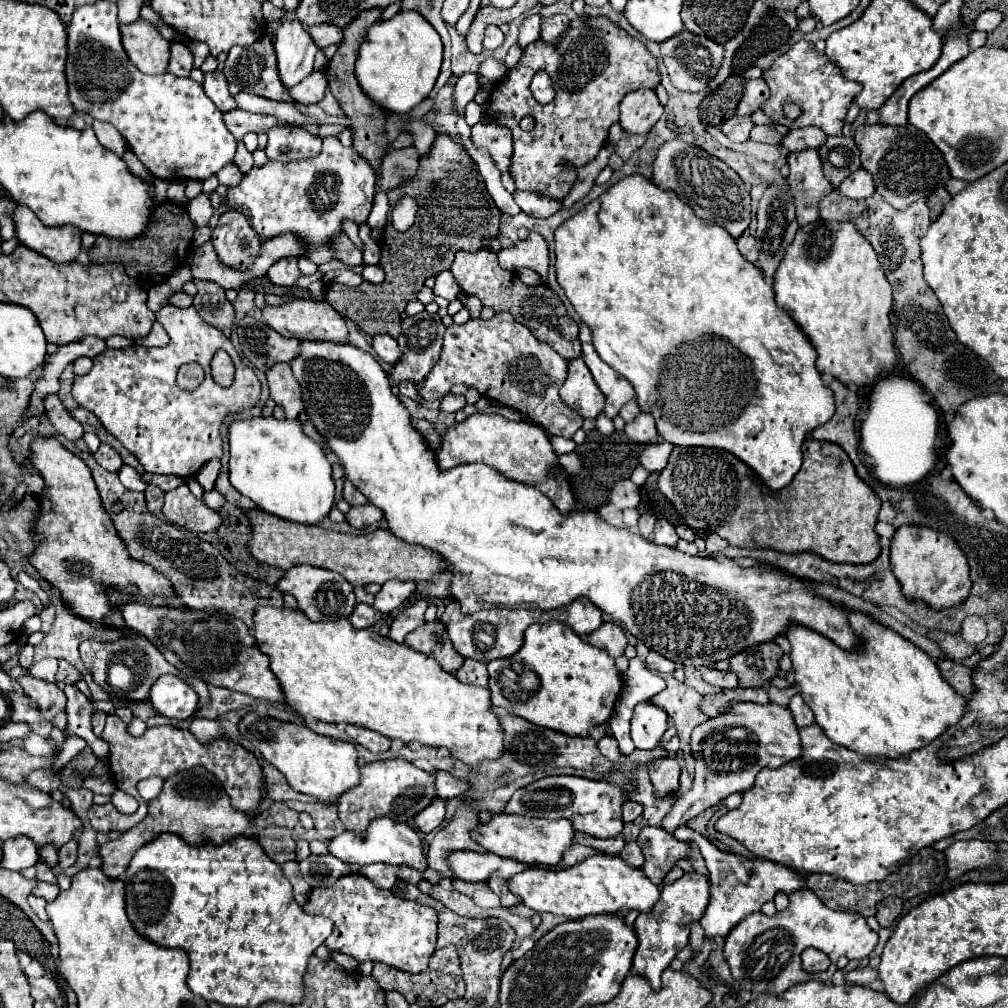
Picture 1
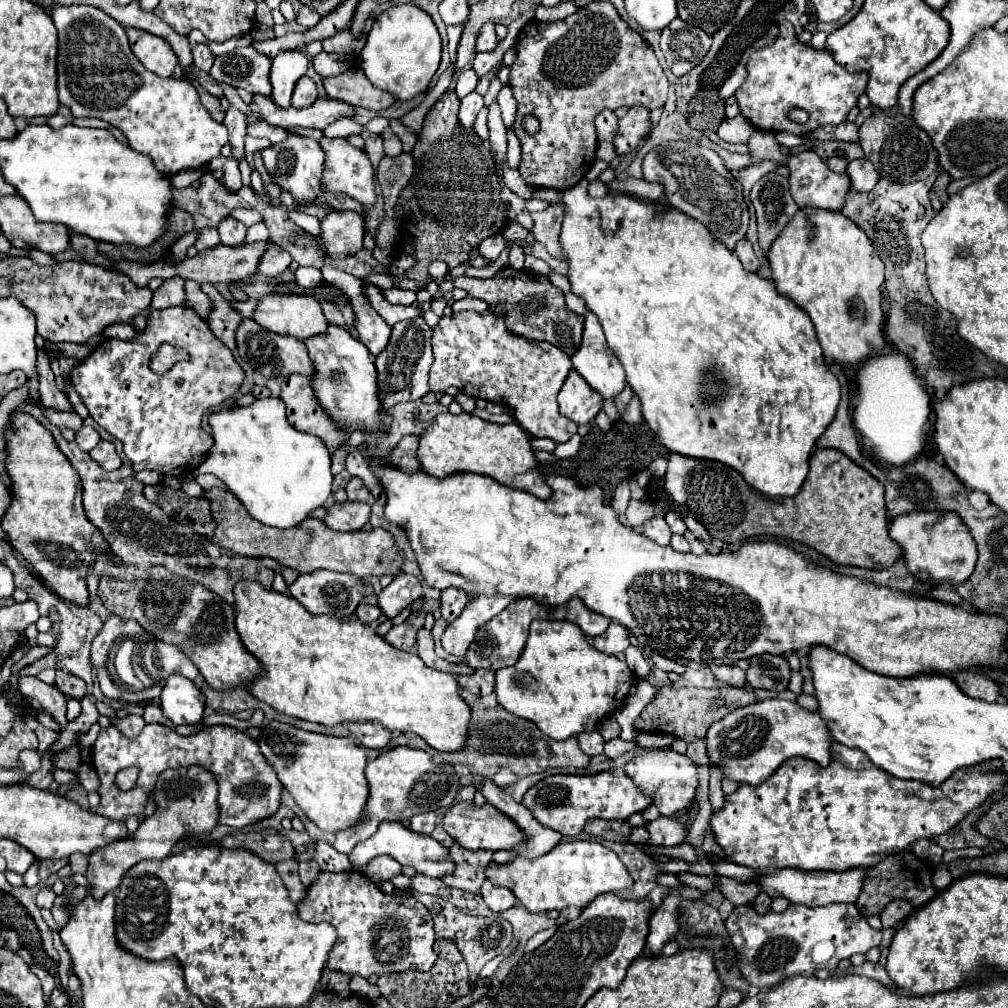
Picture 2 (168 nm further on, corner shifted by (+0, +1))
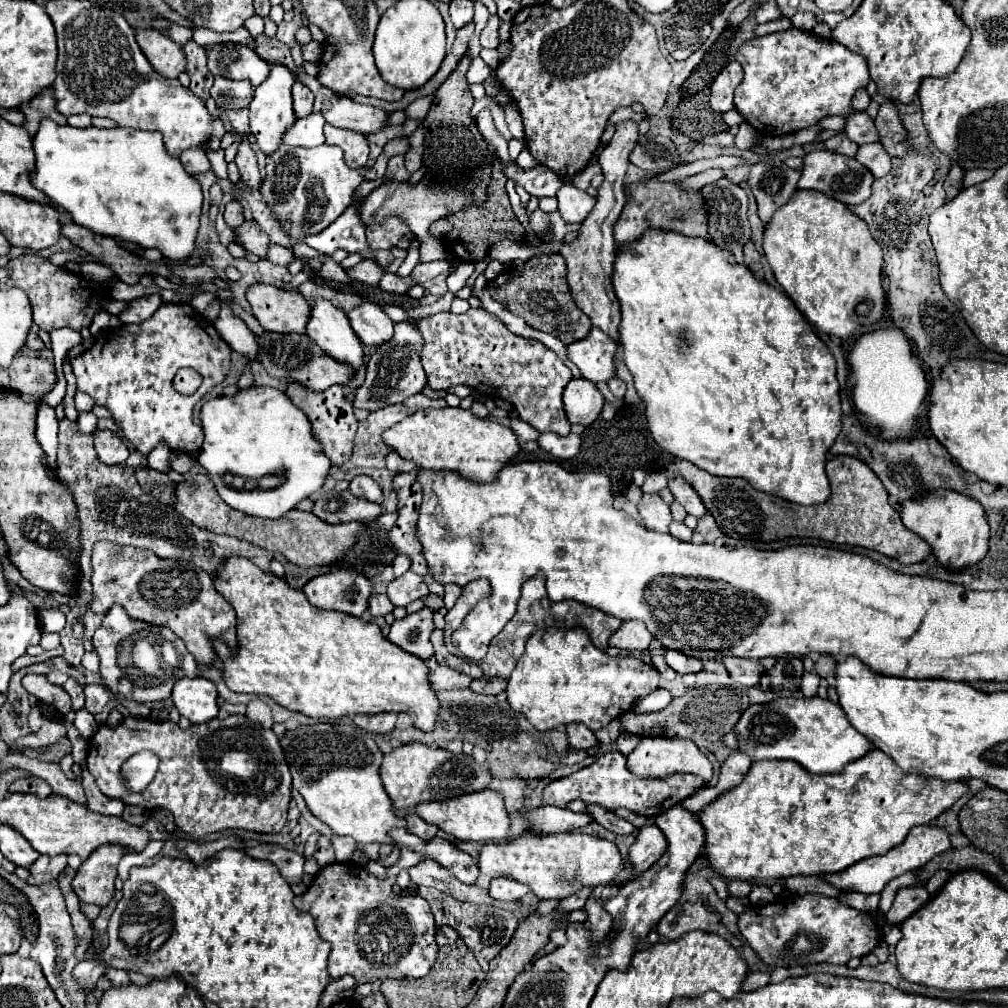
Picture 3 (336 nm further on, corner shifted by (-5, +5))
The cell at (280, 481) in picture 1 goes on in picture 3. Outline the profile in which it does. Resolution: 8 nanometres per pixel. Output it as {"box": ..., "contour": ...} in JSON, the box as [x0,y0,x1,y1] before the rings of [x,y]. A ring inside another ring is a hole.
{"box":[198,387,332,519],"contour":[[[252,387],[248,391],[242,389],[236,397],[212,399],[202,407],[200,419],[204,429],[204,445],[198,461],[212,477],[210,481],[214,483],[220,497],[232,509],[262,519],[280,519],[302,499],[318,491],[328,479],[332,463],[324,455],[320,443],[312,437],[306,415],[292,405],[284,391],[274,387]]]}

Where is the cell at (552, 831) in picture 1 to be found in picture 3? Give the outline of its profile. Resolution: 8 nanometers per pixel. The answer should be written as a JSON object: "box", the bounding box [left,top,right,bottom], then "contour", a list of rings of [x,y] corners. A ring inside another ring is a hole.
{"box":[418,789,510,843],"contour":[[[482,789],[476,793],[466,793],[448,801],[434,801],[418,805],[418,815],[428,823],[438,825],[444,833],[452,835],[458,841],[480,841],[480,843],[500,843],[508,839],[510,831],[510,815],[504,807],[502,795],[490,789]]]}

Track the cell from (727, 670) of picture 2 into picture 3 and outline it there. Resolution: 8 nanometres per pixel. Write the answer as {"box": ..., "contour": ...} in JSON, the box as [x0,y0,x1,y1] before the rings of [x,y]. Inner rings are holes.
{"box":[724,657,764,687],"contour":[[[726,657],[724,665],[726,665],[730,677],[744,687],[756,687],[760,673],[764,673],[764,669],[758,665],[758,661],[752,661],[752,659]]]}

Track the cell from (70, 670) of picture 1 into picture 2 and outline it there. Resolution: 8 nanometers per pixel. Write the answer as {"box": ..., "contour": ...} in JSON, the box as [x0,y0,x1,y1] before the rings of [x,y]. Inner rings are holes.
{"box":[55,671,85,699],"contour":[[[57,671],[57,679],[55,679],[55,687],[67,695],[69,699],[81,699],[85,695],[85,681],[71,675],[71,673],[65,673],[65,671]]]}

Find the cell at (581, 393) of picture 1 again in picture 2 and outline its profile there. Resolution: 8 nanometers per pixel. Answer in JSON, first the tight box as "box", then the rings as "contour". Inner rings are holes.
{"box":[557,371,603,425],"contour":[[[571,371],[559,391],[557,403],[561,415],[569,417],[577,425],[585,425],[601,411],[603,397],[593,391],[577,371]]]}

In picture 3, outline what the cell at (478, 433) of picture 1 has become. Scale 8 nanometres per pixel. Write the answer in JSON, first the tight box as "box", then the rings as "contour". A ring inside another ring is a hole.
{"box":[384,407,520,483],"contour":[[[460,407],[416,411],[414,415],[386,429],[384,443],[400,457],[414,461],[420,469],[454,471],[478,483],[496,479],[500,469],[520,453],[518,437],[510,427],[490,419],[480,419]]]}

